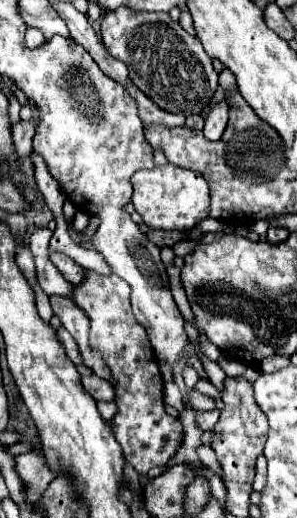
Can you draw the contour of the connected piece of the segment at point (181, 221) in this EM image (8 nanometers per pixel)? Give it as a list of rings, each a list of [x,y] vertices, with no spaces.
[[[173,164],[155,166],[153,170],[139,170],[131,176],[133,206],[149,228],[159,230],[191,230],[209,216],[209,186],[199,172],[181,170]]]

